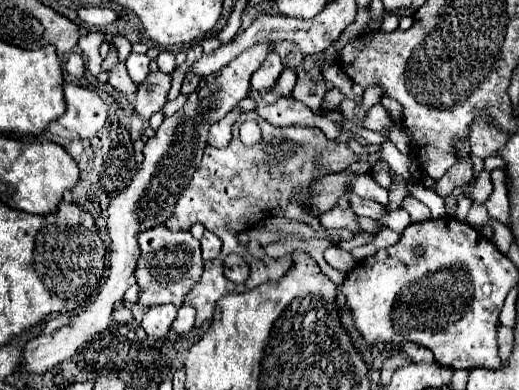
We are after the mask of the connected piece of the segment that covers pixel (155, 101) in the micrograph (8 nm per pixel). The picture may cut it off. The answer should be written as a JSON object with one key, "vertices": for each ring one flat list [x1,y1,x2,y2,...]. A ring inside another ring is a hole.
{"vertices":[[154,71,146,77,144,83,138,85,138,93,134,99,134,107,142,119,150,119,152,113,160,111,166,103,166,95,170,91,170,75,162,71]]}

